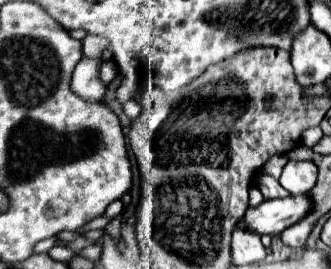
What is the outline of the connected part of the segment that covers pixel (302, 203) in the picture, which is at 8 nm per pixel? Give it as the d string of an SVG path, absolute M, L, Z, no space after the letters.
M307 194L287 196L279 200L265 200L257 208L249 208L243 222L247 222L259 234L279 234L291 224L301 222L313 210Z

